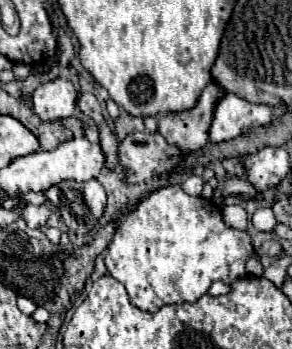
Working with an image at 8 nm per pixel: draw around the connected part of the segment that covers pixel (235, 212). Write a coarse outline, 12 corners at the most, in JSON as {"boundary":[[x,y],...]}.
{"boundary":[[240,204],[224,206],[222,216],[232,228],[246,230],[248,216]]}

